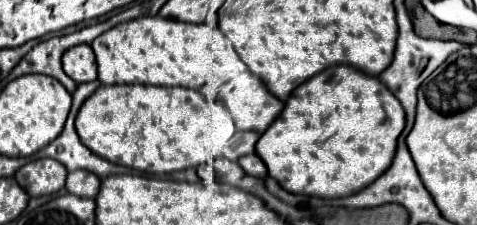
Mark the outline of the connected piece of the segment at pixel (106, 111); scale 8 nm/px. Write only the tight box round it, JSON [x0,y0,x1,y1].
[76,85,236,173]

